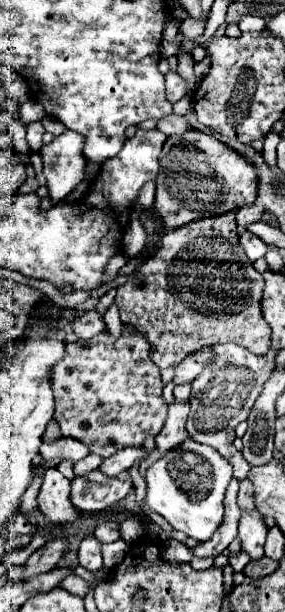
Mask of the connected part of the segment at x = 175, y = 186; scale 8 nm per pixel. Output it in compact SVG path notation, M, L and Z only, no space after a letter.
M187 130L179 140L177 146L193 148L203 156L199 160L177 160L179 164L167 164L165 170L159 172L161 178L157 176L155 180L155 214L159 214L163 228L175 230L193 220L235 212L255 202L259 176L239 152L199 130Z

